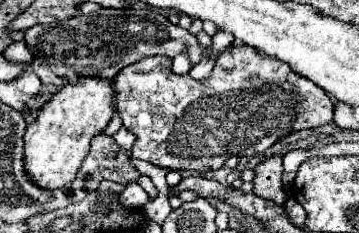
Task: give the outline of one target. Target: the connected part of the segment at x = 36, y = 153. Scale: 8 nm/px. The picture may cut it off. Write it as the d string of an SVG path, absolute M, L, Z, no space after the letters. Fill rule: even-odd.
M81 76L75 84L65 82L59 92L37 110L37 118L27 126L25 140L25 166L31 180L43 188L67 186L81 162L89 152L93 136L105 130L115 112L115 90L113 84L97 76Z

